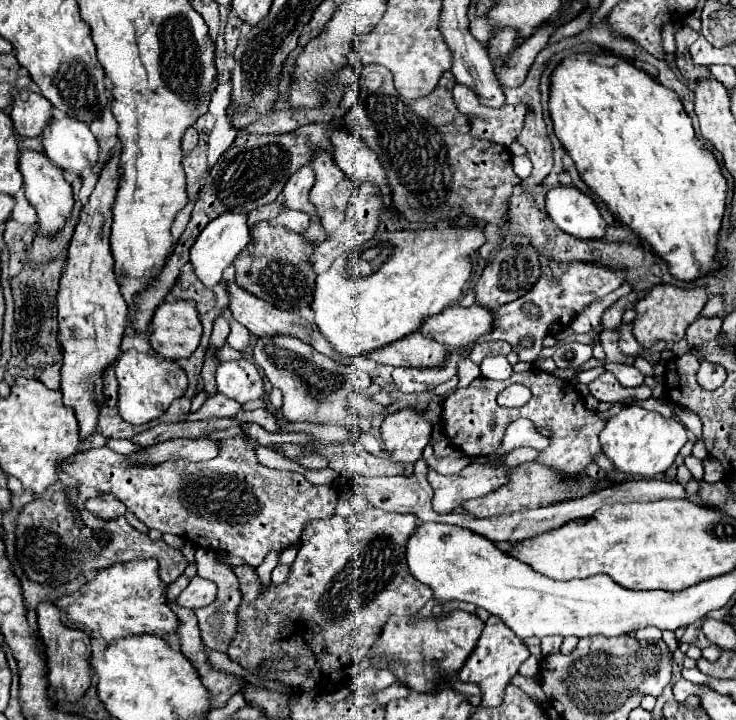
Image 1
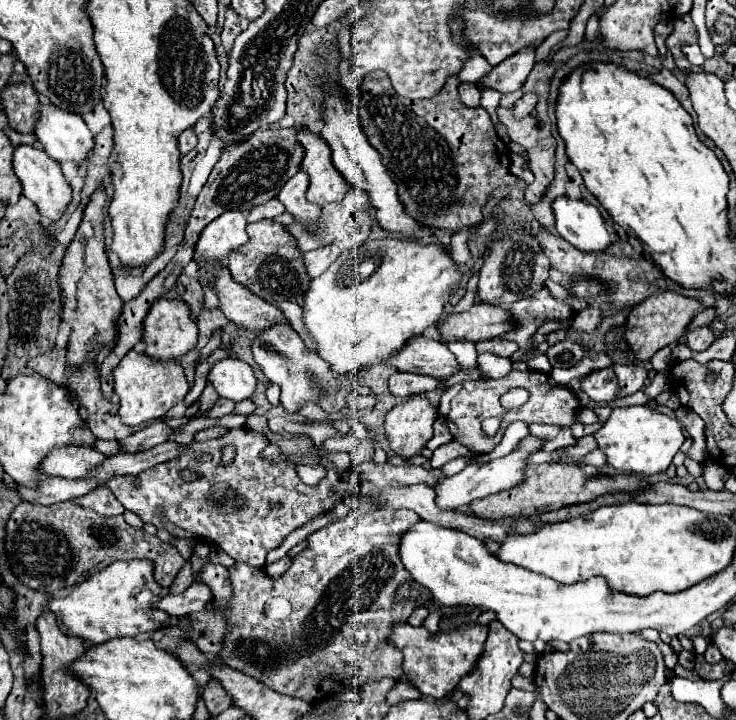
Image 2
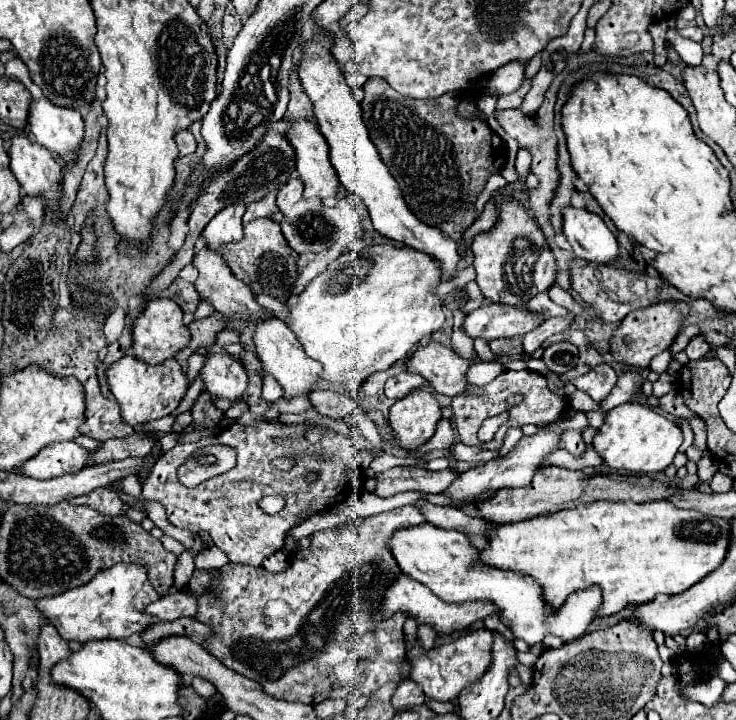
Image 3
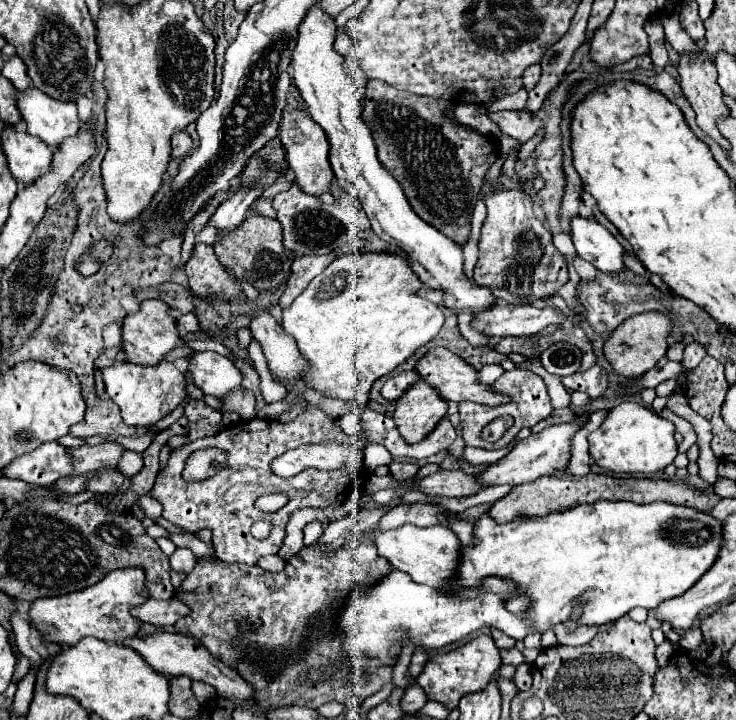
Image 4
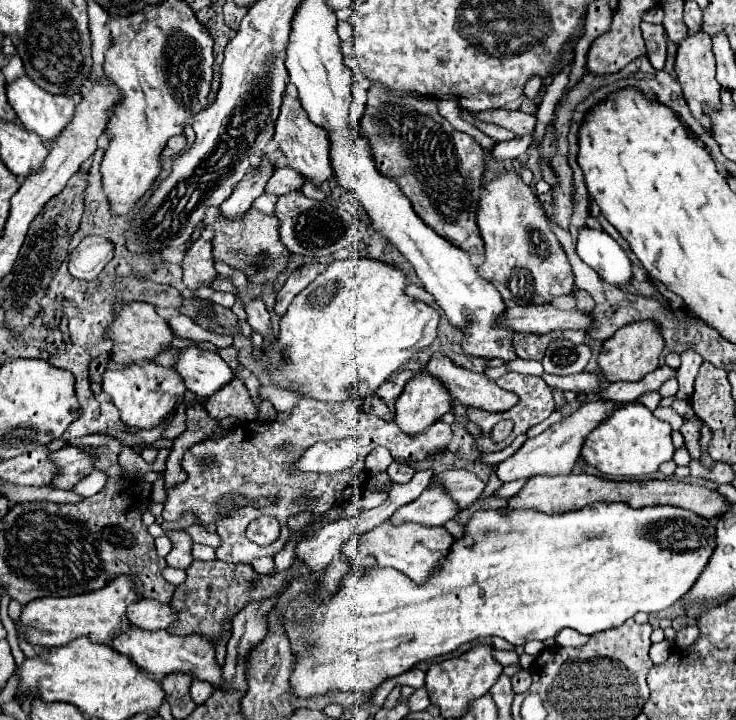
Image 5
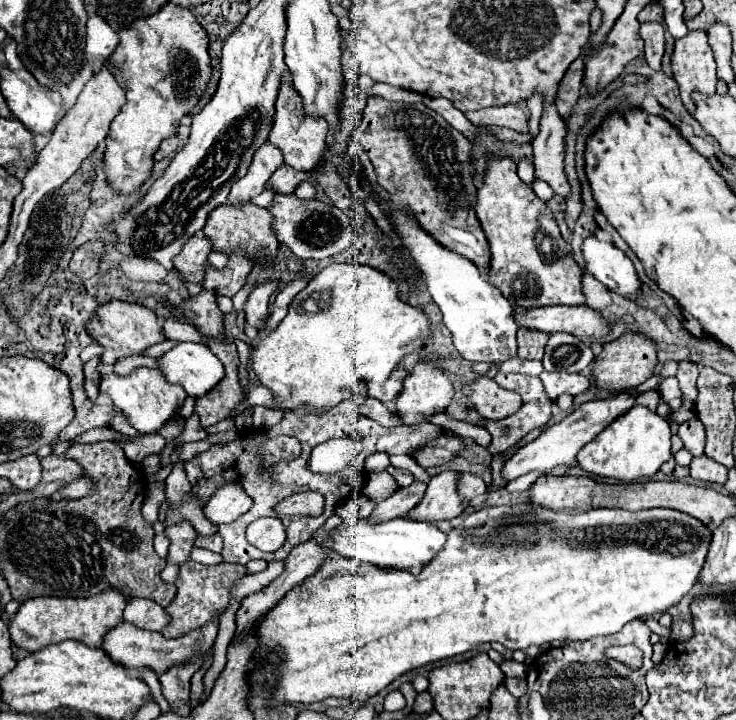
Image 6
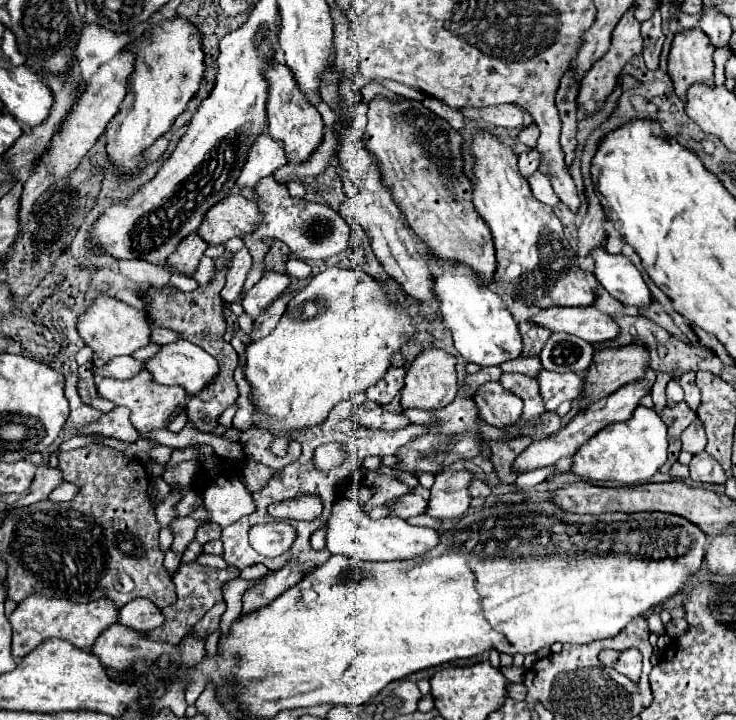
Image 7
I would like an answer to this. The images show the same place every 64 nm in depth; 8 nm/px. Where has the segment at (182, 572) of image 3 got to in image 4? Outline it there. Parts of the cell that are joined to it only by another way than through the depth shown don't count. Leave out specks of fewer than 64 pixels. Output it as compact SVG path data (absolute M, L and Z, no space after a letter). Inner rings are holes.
M178 548L178 550L170 556L170 564L172 564L172 570L188 574L188 572L196 566L196 556L194 556L194 552L190 552L188 548Z

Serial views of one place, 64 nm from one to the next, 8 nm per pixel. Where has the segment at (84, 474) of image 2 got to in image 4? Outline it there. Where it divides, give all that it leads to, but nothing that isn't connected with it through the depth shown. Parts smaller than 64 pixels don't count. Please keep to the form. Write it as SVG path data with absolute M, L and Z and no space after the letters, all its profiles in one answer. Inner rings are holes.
M48 442L36 448L36 452L16 458L2 472L8 478L20 478L36 486L48 486L72 472L72 454L68 452L68 446Z

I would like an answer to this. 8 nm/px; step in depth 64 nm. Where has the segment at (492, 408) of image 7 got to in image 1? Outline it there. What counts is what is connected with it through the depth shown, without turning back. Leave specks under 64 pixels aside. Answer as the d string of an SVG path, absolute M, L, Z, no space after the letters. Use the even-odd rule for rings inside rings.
M414 332L412 336L404 336L404 340L396 340L396 344L376 348L366 358L390 366L440 366L444 356L446 348L442 344Z

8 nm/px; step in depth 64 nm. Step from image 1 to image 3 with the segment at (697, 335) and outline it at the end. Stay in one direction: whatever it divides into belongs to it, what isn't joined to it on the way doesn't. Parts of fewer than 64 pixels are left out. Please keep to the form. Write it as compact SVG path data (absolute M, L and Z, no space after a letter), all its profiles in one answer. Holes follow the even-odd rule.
M694 336L694 338L688 342L688 346L686 346L686 354L688 354L690 360L702 358L708 350L710 350L710 348L708 348L708 342L704 340L704 336Z

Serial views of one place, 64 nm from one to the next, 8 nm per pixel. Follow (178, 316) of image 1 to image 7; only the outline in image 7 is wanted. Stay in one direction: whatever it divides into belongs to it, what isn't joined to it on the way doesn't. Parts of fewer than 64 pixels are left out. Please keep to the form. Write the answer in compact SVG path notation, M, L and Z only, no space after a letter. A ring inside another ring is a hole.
M98 296L92 302L92 306L86 310L86 314L80 316L78 332L84 338L86 346L90 346L94 350L92 362L94 362L94 366L100 368L114 356L134 354L138 348L148 346L150 344L150 336L152 336L152 324L150 324L148 314L144 310L128 306L126 302L120 302L116 298Z

